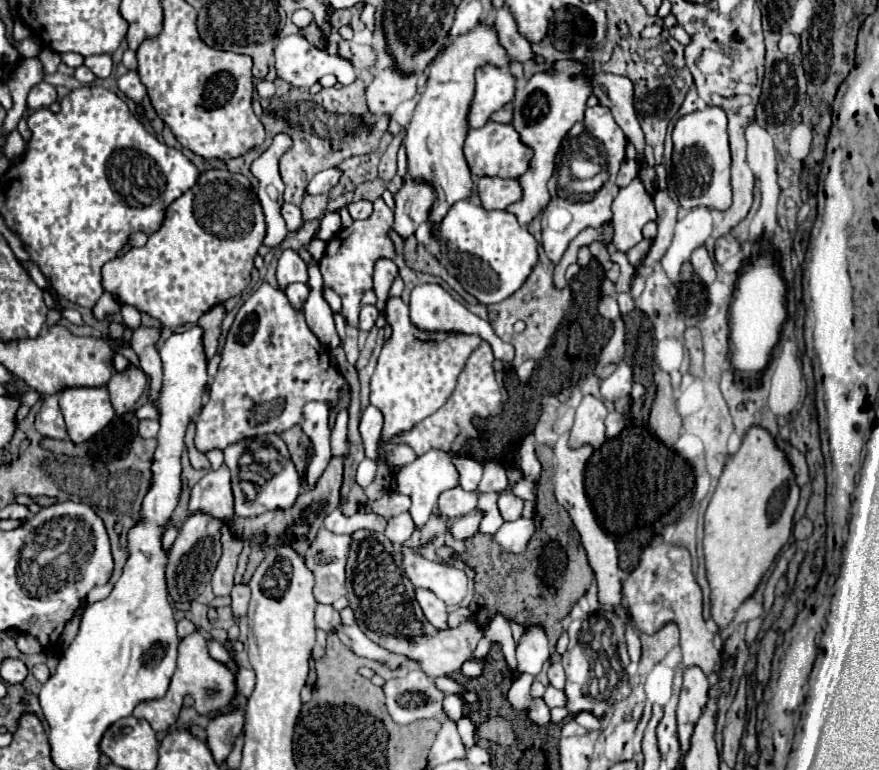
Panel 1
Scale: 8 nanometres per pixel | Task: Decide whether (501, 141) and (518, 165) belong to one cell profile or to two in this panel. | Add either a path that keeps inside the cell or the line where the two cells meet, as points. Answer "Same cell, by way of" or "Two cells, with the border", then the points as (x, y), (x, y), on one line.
Same cell, by way of (504, 156)

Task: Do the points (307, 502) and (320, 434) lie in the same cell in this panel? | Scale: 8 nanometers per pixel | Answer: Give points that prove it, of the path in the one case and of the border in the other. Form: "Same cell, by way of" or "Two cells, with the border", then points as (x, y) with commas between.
Two cells, with the border (304, 486), (307, 488), (314, 488), (316, 486), (318, 479), (326, 470), (333, 456)

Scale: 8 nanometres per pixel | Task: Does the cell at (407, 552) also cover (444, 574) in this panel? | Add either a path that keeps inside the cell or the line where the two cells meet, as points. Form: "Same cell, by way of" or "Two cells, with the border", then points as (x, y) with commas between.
Same cell, by way of (437, 569)

